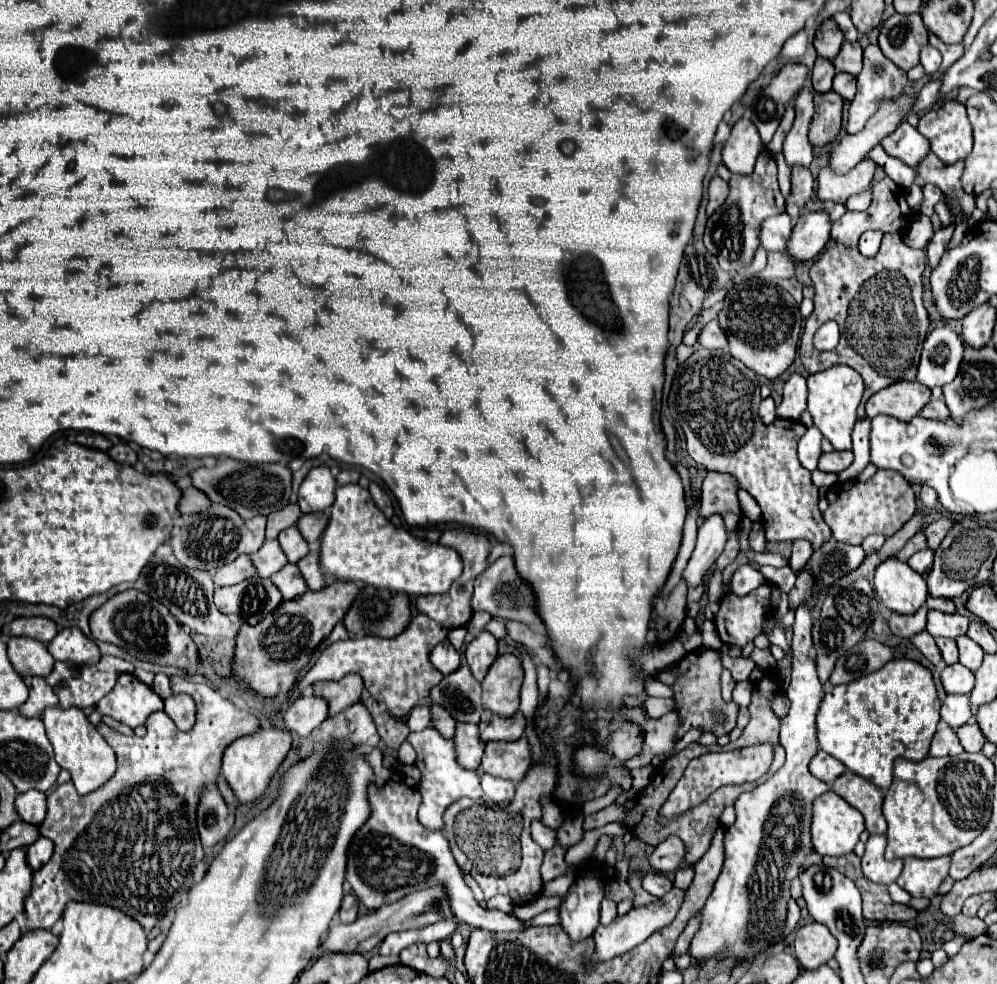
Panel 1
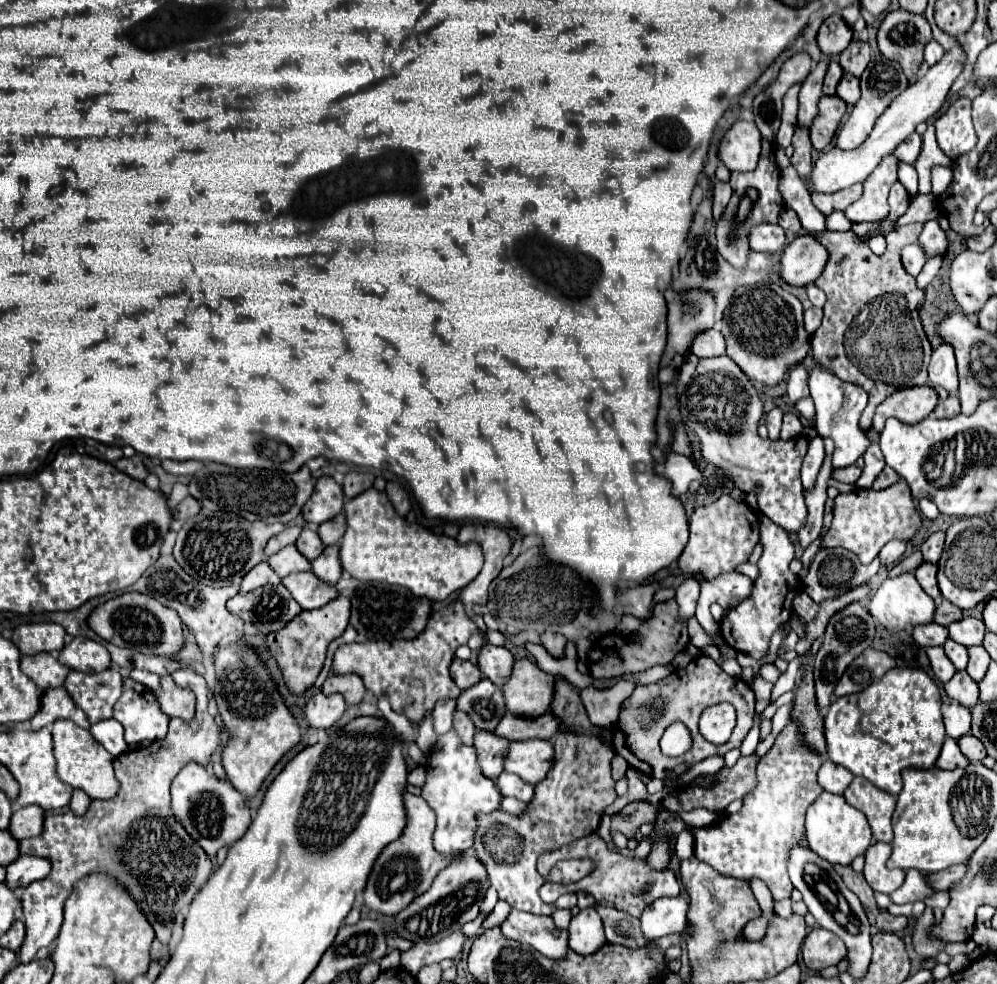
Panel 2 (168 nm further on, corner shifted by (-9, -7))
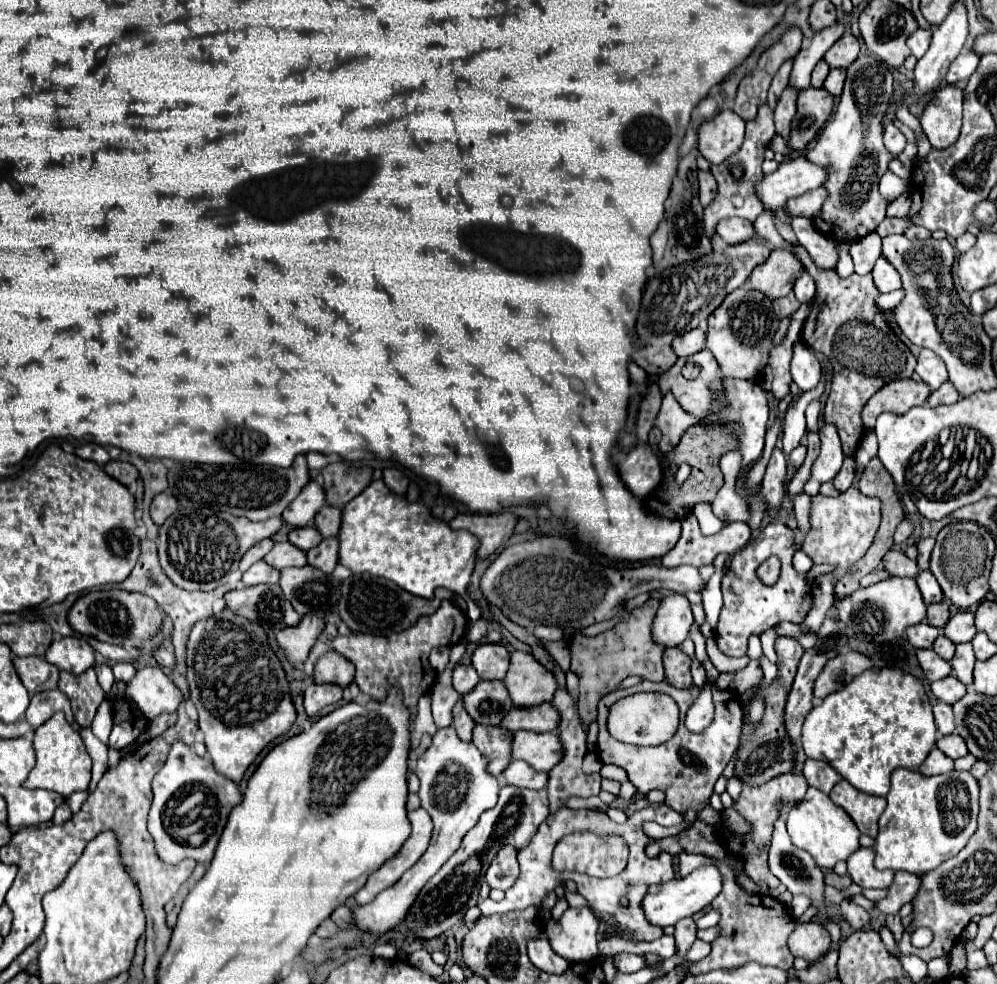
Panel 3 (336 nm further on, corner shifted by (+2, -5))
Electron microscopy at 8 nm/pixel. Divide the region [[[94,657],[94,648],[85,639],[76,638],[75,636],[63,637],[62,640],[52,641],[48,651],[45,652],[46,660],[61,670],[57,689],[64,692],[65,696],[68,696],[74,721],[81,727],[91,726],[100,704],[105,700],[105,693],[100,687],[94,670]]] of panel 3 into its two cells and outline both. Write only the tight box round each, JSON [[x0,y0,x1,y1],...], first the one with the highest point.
[[45,636,95,674],[57,667,105,727]]

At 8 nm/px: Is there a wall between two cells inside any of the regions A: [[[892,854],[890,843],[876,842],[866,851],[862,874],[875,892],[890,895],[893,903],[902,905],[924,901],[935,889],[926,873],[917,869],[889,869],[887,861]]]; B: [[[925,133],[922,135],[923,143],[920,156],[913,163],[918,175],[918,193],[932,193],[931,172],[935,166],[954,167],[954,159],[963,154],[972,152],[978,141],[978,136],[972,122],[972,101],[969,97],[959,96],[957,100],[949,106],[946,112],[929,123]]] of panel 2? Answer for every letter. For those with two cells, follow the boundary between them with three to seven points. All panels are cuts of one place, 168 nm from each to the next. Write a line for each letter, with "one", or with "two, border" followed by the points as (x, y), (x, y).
A: two, border (906, 871), (902, 883), (890, 895)
B: two, border (932, 123), (938, 146), (953, 160)

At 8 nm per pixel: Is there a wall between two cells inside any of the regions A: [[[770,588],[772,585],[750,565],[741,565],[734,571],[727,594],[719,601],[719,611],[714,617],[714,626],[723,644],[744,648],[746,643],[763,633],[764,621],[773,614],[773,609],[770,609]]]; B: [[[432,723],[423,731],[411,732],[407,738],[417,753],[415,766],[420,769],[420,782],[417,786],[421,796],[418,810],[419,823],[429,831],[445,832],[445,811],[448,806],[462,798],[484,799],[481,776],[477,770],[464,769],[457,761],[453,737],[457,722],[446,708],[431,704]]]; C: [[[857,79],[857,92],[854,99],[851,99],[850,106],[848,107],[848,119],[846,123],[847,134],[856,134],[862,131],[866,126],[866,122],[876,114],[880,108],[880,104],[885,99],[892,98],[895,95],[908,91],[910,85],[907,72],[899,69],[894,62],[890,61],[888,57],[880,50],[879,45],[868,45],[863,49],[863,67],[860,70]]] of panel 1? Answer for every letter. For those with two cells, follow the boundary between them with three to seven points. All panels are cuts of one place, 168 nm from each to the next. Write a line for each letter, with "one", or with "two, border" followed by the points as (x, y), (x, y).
A: two, border (767, 583), (762, 583), (748, 594), (741, 596), (727, 594)
B: two, border (431, 723), (443, 736), (452, 739)
C: one

